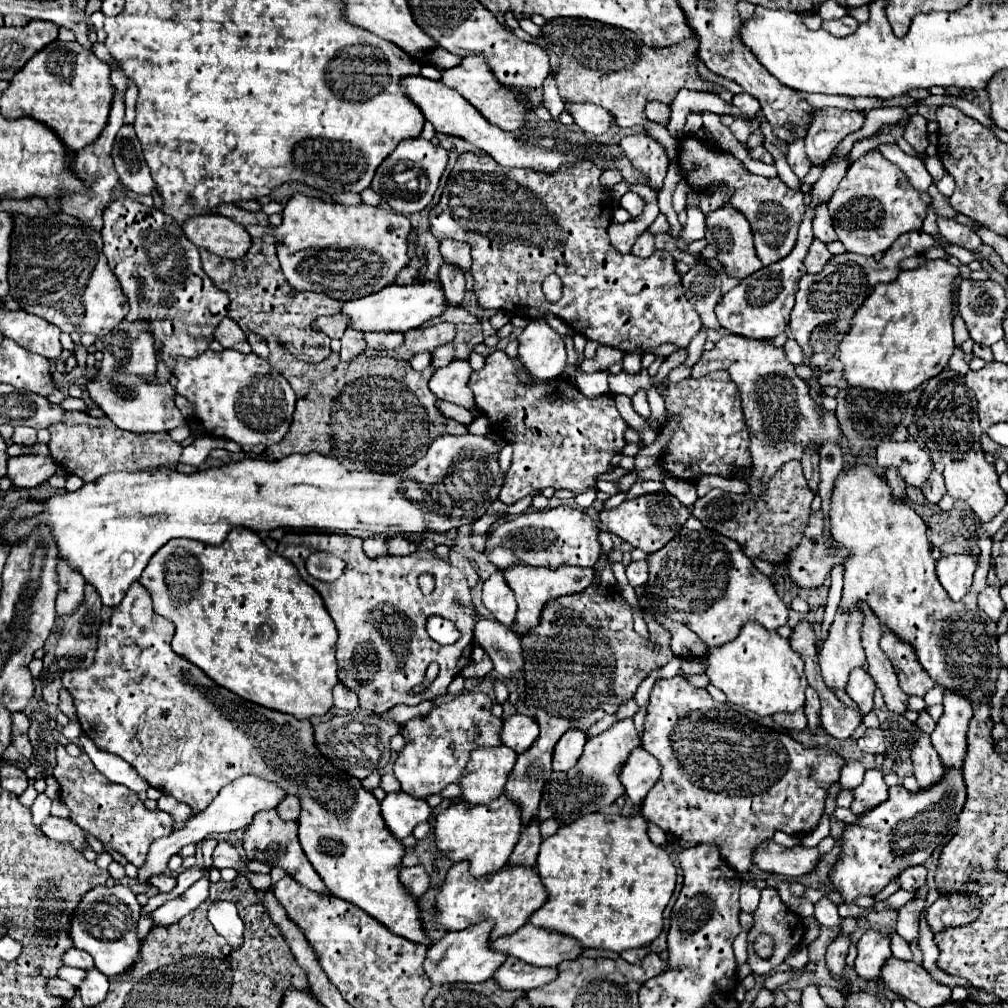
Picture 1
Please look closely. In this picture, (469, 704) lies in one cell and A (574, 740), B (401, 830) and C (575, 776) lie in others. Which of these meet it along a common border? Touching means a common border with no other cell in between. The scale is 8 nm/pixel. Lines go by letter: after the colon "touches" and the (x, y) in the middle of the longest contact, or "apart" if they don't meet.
A: apart
B: touches (411, 796)
C: apart

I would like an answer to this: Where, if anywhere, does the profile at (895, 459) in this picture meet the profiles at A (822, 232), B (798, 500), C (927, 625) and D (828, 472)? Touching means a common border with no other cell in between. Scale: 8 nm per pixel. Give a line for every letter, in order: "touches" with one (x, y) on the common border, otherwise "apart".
A: apart
B: apart
C: touches (877, 469)
D: apart

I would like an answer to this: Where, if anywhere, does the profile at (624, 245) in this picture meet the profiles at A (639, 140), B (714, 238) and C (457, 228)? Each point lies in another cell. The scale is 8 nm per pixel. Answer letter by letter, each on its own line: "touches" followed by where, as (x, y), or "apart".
A: touches (651, 187)
B: apart
C: touches (612, 244)

